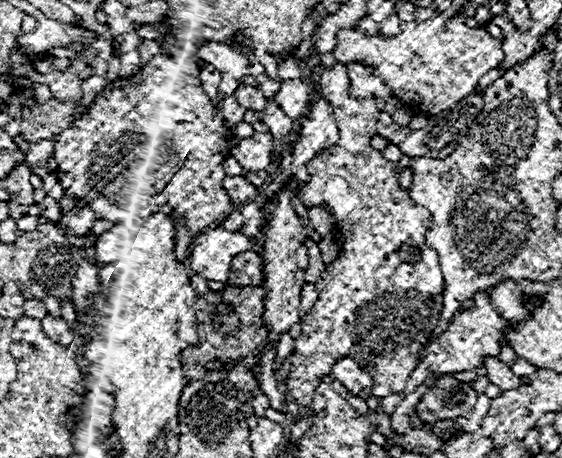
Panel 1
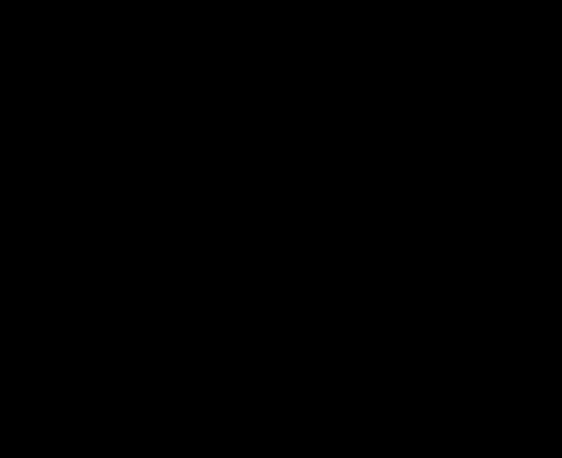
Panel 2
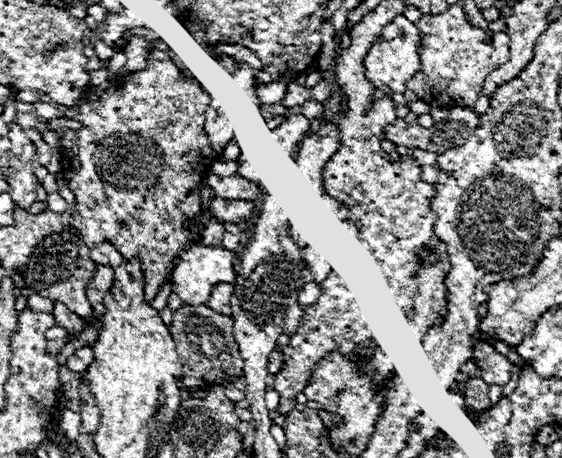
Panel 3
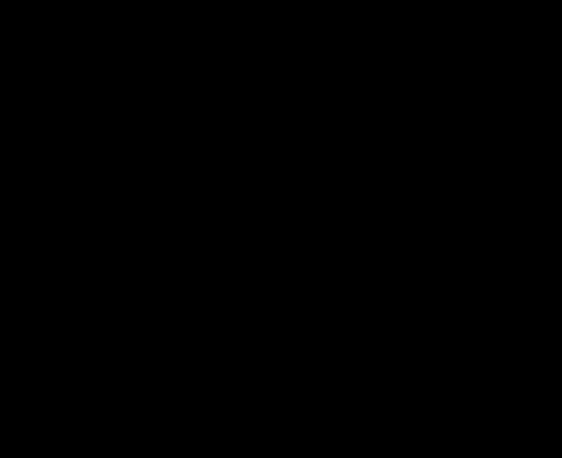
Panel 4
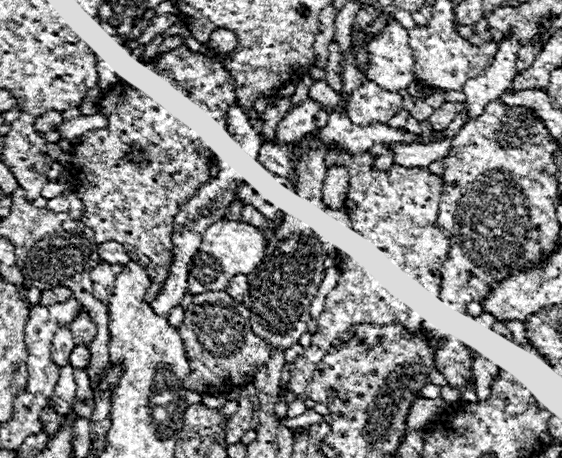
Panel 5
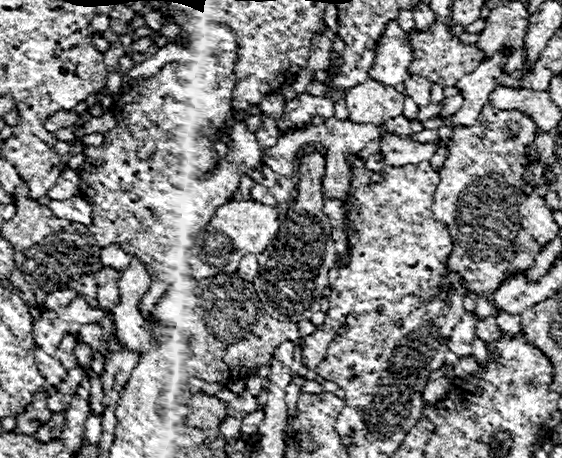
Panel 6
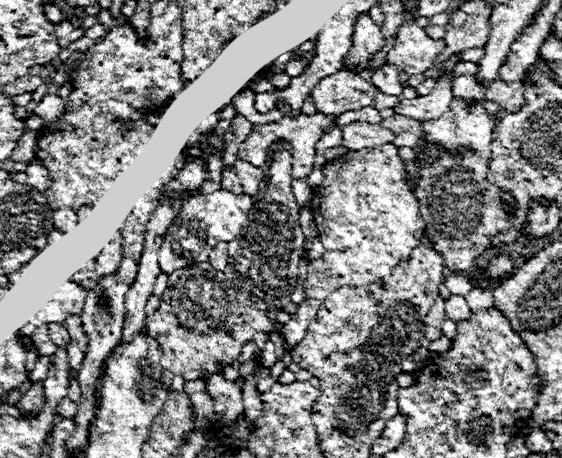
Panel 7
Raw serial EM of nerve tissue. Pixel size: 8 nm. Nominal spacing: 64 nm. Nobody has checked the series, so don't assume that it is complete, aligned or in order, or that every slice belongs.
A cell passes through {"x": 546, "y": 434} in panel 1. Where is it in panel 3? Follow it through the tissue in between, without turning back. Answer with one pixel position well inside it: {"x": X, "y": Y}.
{"x": 556, "y": 453}

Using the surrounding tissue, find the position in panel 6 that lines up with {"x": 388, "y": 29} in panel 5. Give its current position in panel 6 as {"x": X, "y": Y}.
{"x": 383, "y": 28}

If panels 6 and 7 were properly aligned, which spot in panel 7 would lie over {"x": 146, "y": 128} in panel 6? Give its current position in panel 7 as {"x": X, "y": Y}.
{"x": 97, "y": 93}

